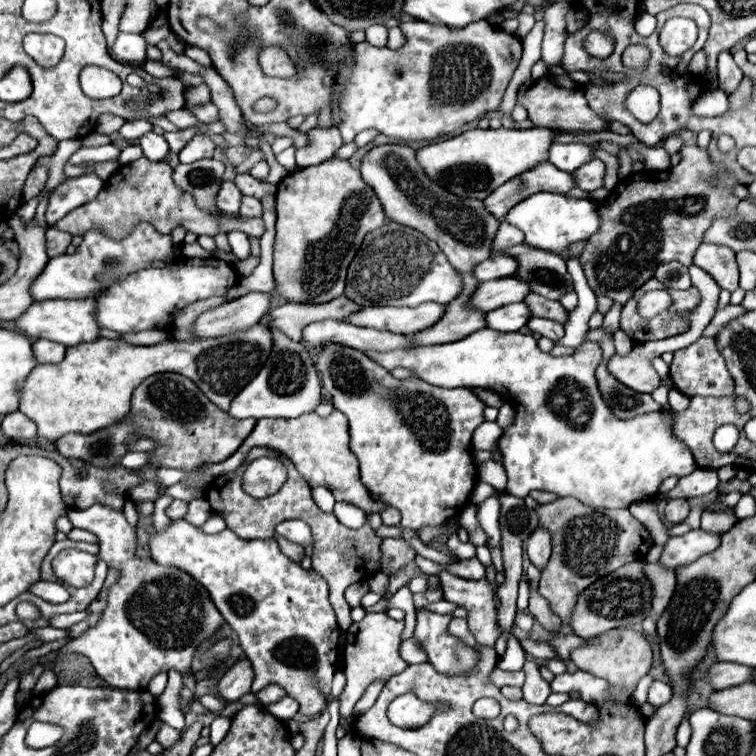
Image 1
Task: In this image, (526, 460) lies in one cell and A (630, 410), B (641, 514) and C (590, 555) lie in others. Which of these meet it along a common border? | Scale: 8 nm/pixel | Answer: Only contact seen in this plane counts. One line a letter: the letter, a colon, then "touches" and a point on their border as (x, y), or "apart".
A: touches (609, 406)
B: touches (640, 501)
C: touches (590, 506)

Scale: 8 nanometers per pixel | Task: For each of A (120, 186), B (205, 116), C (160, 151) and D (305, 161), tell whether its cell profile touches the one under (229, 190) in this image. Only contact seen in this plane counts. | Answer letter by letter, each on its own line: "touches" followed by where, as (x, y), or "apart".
A: touches (228, 214)
B: apart
C: apart
D: apart

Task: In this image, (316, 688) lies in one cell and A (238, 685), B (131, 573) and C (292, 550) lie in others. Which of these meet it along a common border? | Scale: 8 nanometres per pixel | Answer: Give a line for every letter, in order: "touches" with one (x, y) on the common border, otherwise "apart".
A: touches (252, 672)
B: touches (193, 578)
C: touches (284, 554)

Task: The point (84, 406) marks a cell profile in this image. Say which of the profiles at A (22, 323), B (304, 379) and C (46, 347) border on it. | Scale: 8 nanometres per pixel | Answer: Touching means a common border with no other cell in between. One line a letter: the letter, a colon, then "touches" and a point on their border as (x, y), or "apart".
A: touches (82, 342)
B: touches (257, 373)
C: touches (56, 362)

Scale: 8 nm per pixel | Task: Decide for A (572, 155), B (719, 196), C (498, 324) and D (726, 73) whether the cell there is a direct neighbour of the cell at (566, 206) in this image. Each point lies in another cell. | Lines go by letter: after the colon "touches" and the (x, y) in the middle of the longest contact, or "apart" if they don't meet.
A: apart
B: touches (600, 223)
C: apart
D: apart

